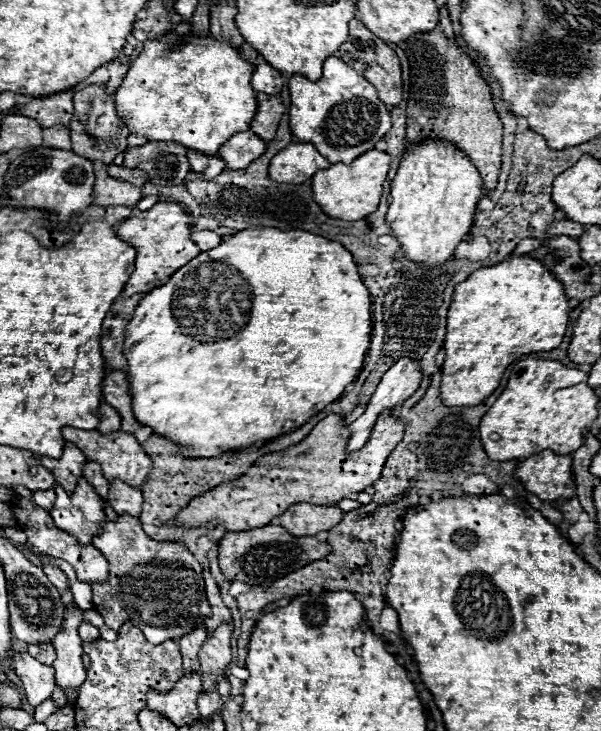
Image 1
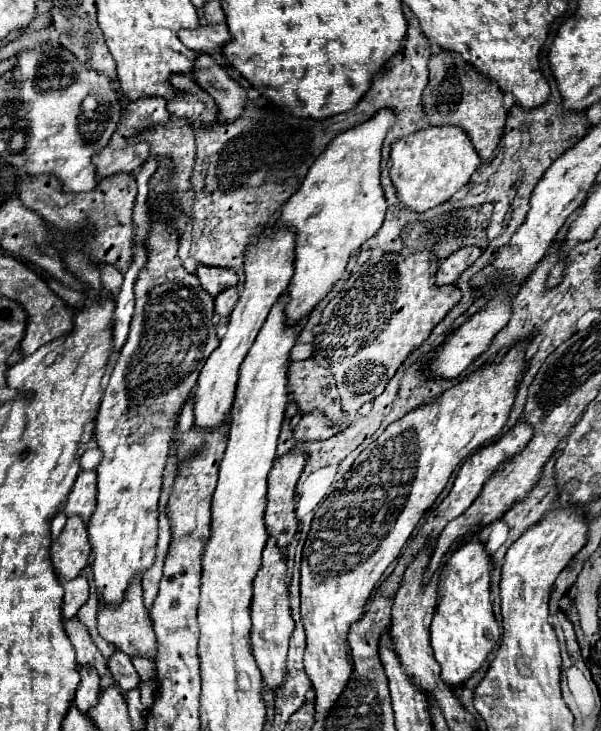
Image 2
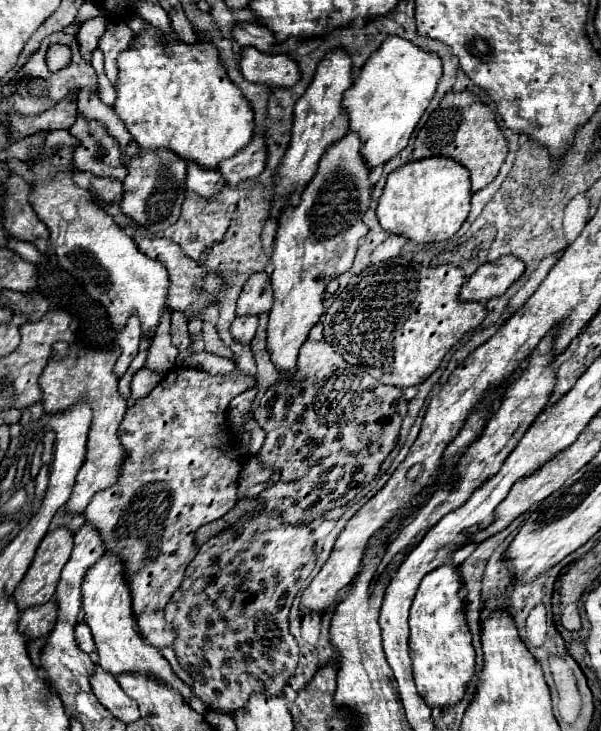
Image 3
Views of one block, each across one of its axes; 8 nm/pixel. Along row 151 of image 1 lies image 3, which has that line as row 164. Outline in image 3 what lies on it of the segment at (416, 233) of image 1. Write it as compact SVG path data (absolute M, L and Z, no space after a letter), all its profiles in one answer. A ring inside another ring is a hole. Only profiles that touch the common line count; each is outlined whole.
M422 158L388 174L376 216L390 234L400 234L420 244L442 242L452 238L464 224L470 212L470 196L470 176L462 164L450 158Z

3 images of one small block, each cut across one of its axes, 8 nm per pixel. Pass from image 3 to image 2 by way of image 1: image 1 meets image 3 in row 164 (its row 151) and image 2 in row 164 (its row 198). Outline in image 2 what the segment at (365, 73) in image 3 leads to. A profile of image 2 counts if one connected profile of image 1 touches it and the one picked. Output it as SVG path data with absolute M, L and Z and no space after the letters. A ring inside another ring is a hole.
M378 112L372 120L336 136L318 156L298 192L282 206L274 226L286 226L296 234L294 276L286 292L290 302L284 308L288 326L302 324L342 278L350 254L380 230L386 214L386 198L380 186L380 148L394 122L396 118L390 112Z

